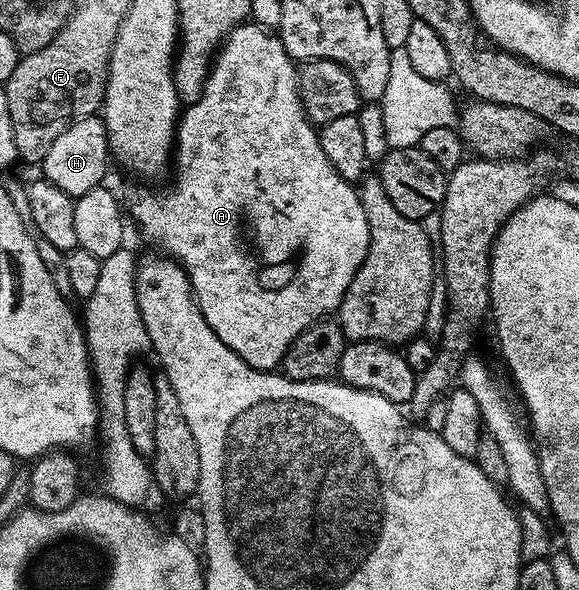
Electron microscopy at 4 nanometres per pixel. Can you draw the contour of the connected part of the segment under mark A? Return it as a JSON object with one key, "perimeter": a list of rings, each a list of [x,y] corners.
{"perimeter":[[[245,22],[224,39],[213,59],[208,81],[198,102],[187,105],[179,117],[174,141],[174,168],[175,164],[176,181],[172,189],[169,192],[138,193],[132,200],[132,220],[146,239],[161,244],[168,251],[165,253],[183,266],[188,281],[192,283],[196,305],[202,310],[206,322],[210,322],[210,330],[214,330],[214,334],[218,334],[218,338],[222,338],[222,342],[226,342],[226,346],[230,346],[230,350],[234,350],[234,354],[252,368],[275,369],[283,361],[294,338],[301,336],[311,324],[331,317],[339,309],[354,274],[366,258],[370,242],[360,193],[340,177],[334,166],[330,166],[330,158],[326,158],[322,150],[317,129],[304,113],[304,103],[300,101],[297,65],[286,54],[279,35],[256,23]]]}

